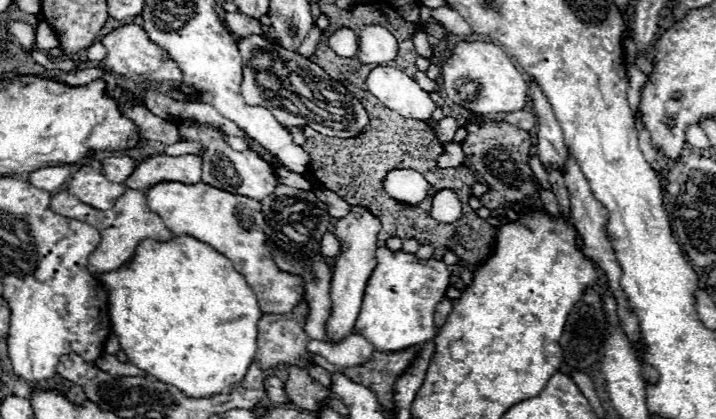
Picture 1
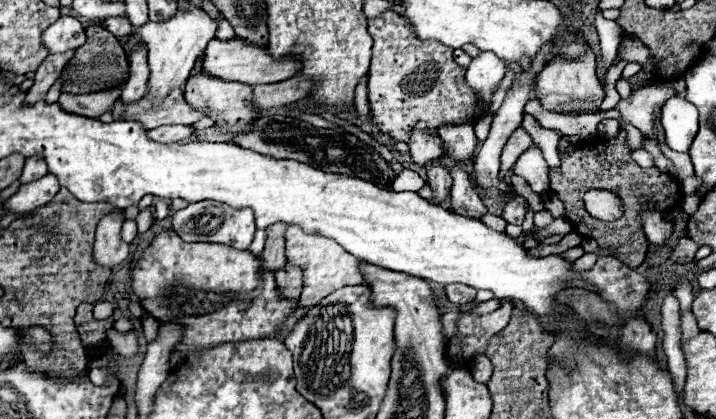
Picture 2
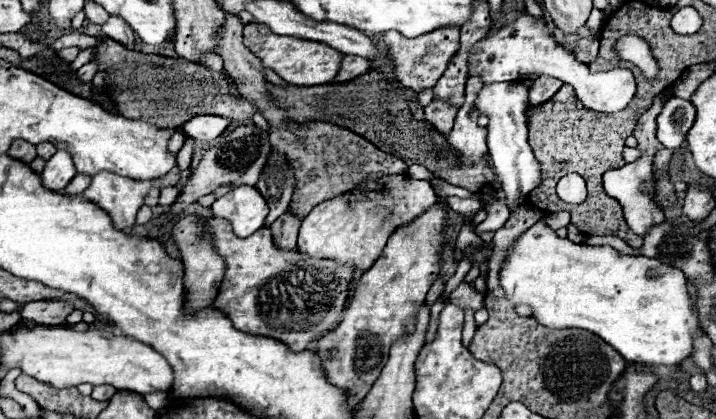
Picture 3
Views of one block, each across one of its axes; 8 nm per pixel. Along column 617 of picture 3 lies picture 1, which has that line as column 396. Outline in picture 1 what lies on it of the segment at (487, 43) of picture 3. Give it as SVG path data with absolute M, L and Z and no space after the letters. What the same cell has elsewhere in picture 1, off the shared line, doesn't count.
M378 66L366 78L368 90L390 110L404 118L426 120L436 110L434 102L410 76L398 68Z

